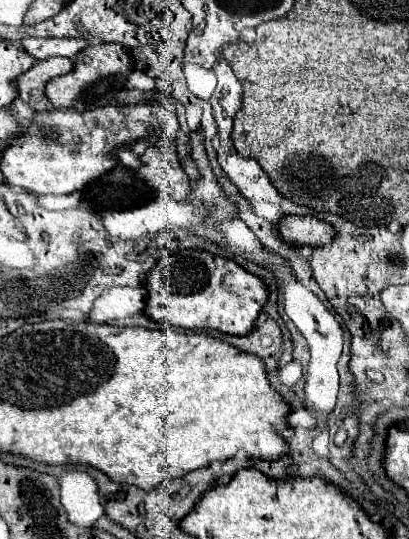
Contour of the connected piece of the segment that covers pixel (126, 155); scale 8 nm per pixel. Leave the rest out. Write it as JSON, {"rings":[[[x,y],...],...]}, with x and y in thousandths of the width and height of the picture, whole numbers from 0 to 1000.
{"rings":[[[306,275],[306,278],[286,278],[281,289],[291,293],[291,301],[296,301],[301,308],[311,308],[311,312],[320,312],[320,315],[340,315],[340,312],[350,308],[345,289],[330,286],[325,278],[311,278],[311,275]]]}

